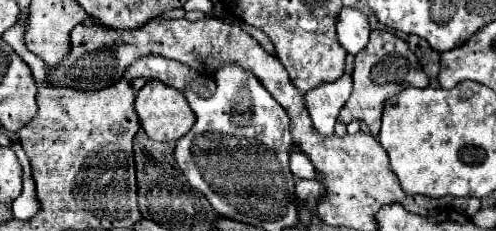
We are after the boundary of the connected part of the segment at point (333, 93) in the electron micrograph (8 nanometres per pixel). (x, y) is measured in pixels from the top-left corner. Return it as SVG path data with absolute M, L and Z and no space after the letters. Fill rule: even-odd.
M341 76L335 82L317 86L311 92L307 92L305 98L307 110L311 114L317 132L323 132L323 136L333 132L339 110L347 102L349 94L351 94L351 76Z

